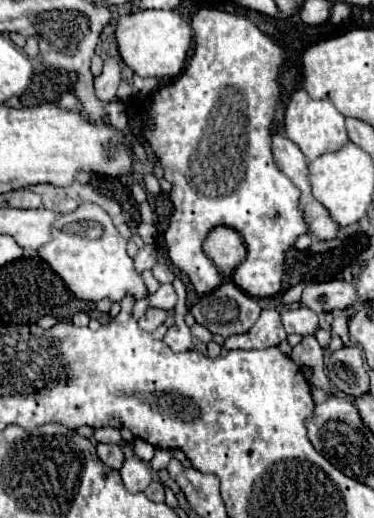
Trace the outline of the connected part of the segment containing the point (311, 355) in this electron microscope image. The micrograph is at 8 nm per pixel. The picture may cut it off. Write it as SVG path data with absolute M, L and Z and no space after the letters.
M305 336L291 352L291 360L299 366L311 366L313 368L313 378L311 384L323 388L325 392L331 392L329 378L323 372L323 348L315 340L315 336Z

